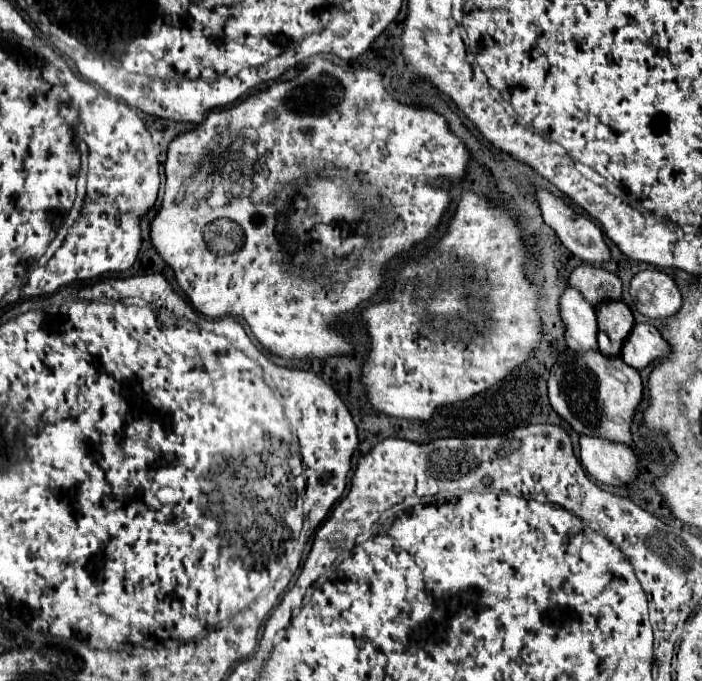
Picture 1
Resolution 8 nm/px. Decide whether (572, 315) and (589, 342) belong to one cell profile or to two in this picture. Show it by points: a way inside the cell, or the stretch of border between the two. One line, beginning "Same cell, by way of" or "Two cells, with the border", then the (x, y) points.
Same cell, by way of (579, 330)

